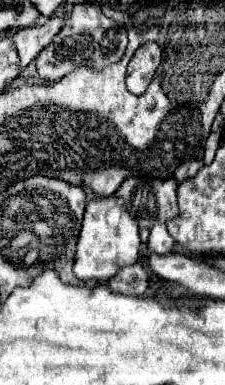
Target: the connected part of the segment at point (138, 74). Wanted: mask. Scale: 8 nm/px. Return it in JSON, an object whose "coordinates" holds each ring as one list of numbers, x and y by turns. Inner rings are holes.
{"coordinates":[[146,42,136,50,134,58,128,64,128,76,126,76,126,84,132,94,144,94,160,60,162,60,162,48,158,46,158,42]]}

